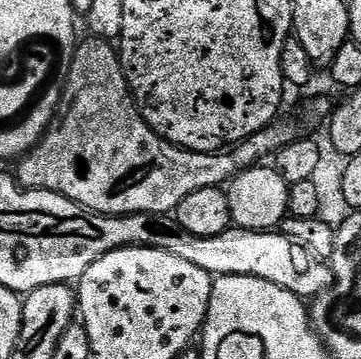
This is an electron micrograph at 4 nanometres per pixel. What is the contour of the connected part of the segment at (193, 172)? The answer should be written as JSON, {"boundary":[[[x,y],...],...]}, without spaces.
{"boundary":[[[86,36],[83,42],[81,39],[74,47],[72,64],[68,68],[66,82],[62,85],[62,99],[58,101],[50,126],[43,132],[41,140],[30,149],[30,153],[17,159],[16,181],[23,188],[63,194],[77,206],[83,206],[85,210],[92,210],[96,214],[169,215],[177,211],[178,205],[187,196],[192,196],[192,192],[200,192],[200,188],[225,187],[245,170],[251,170],[297,138],[303,137],[304,130],[296,123],[282,121],[275,120],[244,141],[221,150],[200,152],[172,144],[167,138],[160,137],[138,111],[138,103],[130,92],[126,69],[122,67],[115,43],[105,38]]]}

